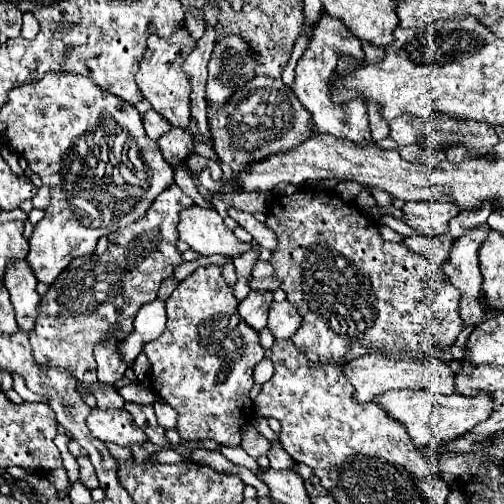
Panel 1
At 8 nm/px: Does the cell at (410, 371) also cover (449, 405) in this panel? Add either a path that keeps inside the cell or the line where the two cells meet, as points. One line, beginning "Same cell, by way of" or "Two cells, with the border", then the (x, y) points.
Two cells, with the border (373, 401), (375, 397), (379, 397), (380, 394), (393, 389), (428, 389), (433, 393), (443, 395), (455, 393)

